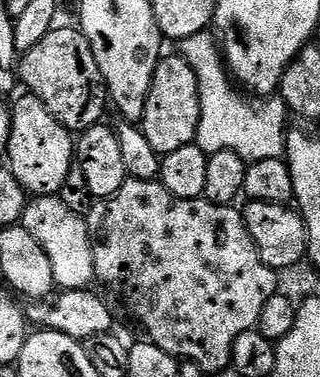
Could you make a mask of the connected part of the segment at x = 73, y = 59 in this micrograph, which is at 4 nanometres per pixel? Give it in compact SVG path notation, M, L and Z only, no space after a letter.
M54 27L50 29L43 40L35 43L35 47L31 47L31 51L27 51L20 58L19 81L22 86L26 85L29 88L26 90L32 96L43 102L47 111L51 111L51 115L55 115L55 119L59 119L59 123L64 129L84 131L98 124L104 118L101 116L105 113L105 105L107 109L105 80L99 71L99 63L95 63L95 51L91 51L91 43L85 38L85 34L81 32L80 28L60 29L60 27Z

